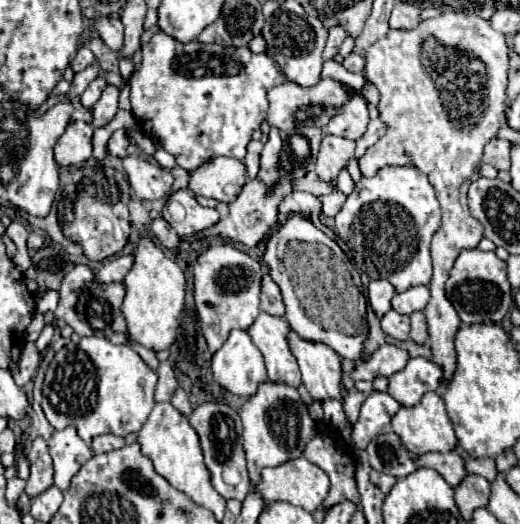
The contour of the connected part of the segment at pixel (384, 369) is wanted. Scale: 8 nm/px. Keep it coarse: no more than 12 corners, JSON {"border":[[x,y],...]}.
{"border":[[382,345],[352,371],[352,379],[390,377],[402,371],[410,355]]}

